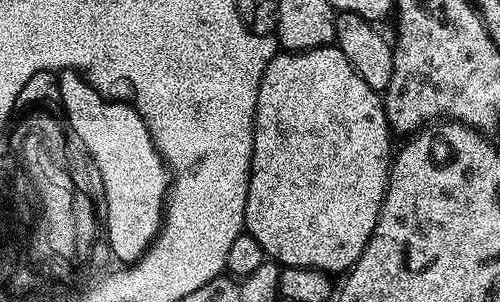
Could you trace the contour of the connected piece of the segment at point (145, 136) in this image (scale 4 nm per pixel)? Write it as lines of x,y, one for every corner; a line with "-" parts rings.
65,75
65,79
61,79
61,91
65,91
65,103
69,104
69,115
72,115
77,134
89,143
90,150
97,156
97,162
100,162
102,175
105,175
105,186
109,192
109,230
112,232
110,238
113,241
113,250
123,259
133,259
133,256
141,254
141,248
150,247
154,237
161,232
165,201
171,186
171,172
153,143
153,135
147,129
144,117
133,106
115,101
89,103
89,99
85,97
91,90
69,87
71,83
75,85
75,81
69,81
69,77
71,75

